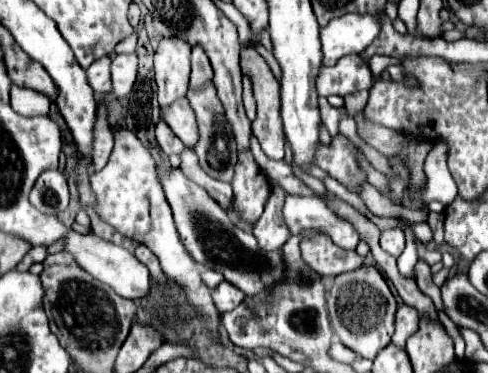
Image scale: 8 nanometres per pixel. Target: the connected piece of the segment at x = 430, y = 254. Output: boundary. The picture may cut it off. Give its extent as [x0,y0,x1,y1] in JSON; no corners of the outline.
[415,239,442,266]

